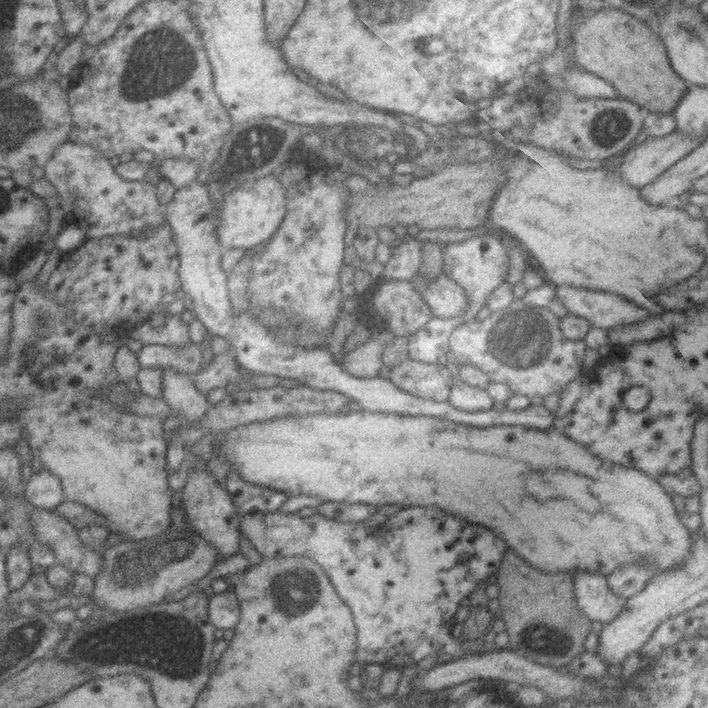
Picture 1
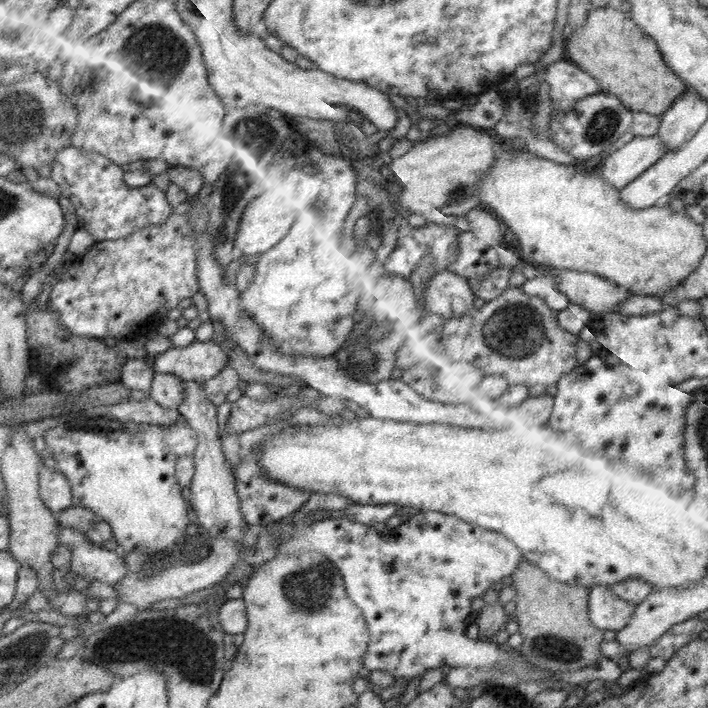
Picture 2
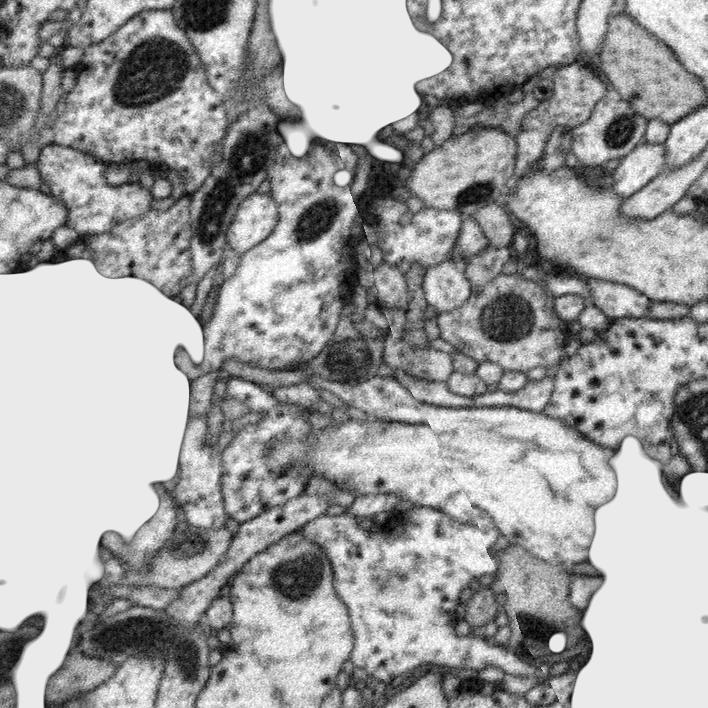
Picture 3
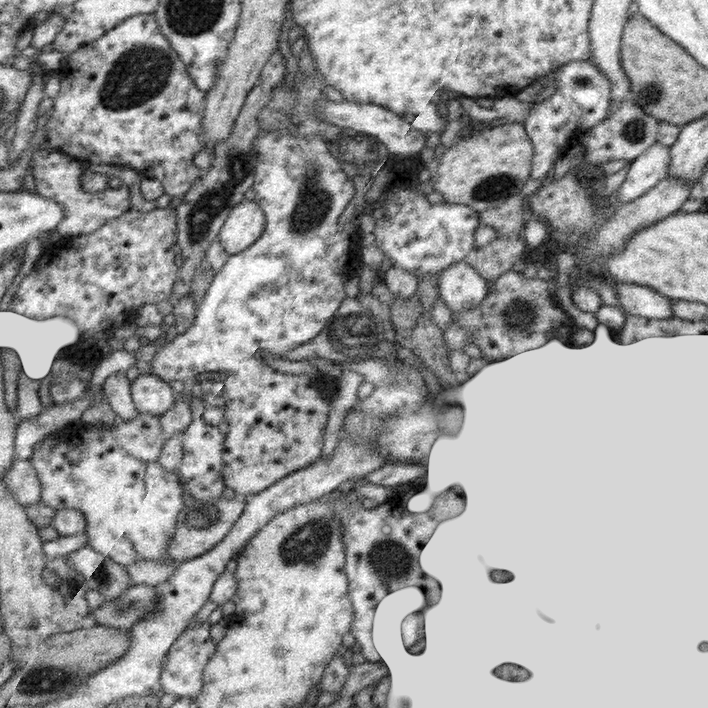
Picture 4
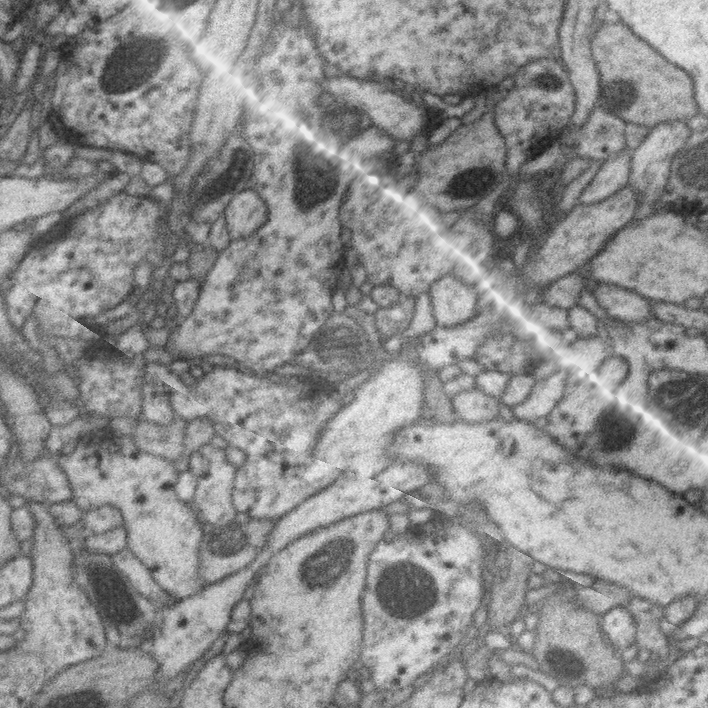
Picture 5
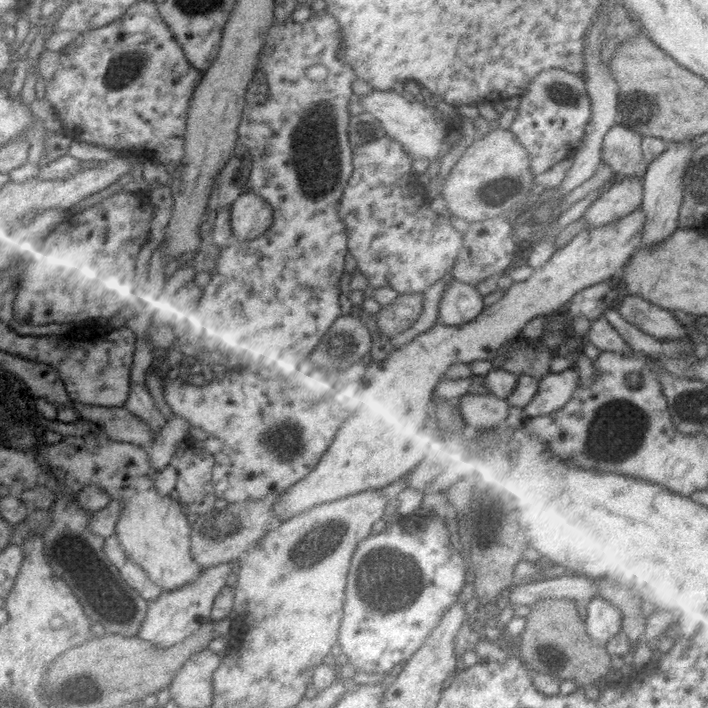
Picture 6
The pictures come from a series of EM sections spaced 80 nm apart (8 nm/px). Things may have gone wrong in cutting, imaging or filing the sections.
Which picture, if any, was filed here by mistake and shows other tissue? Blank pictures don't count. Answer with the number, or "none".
none

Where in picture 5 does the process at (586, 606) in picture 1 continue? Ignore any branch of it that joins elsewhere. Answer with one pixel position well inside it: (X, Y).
(617, 624)

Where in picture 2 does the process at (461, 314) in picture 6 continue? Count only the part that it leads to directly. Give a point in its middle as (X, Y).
(448, 295)

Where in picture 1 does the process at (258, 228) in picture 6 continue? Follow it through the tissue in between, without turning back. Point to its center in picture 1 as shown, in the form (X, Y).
(252, 212)

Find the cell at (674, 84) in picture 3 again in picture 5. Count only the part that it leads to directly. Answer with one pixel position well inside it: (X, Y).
(637, 86)

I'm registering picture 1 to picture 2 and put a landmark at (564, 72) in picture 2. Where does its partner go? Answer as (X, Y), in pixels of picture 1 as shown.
(574, 77)

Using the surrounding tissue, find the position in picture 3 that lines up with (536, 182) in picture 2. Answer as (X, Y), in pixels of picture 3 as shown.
(550, 185)

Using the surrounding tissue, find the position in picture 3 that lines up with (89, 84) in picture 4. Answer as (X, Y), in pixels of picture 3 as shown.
(101, 82)

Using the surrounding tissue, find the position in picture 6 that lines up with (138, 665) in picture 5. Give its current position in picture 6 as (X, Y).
(121, 653)

